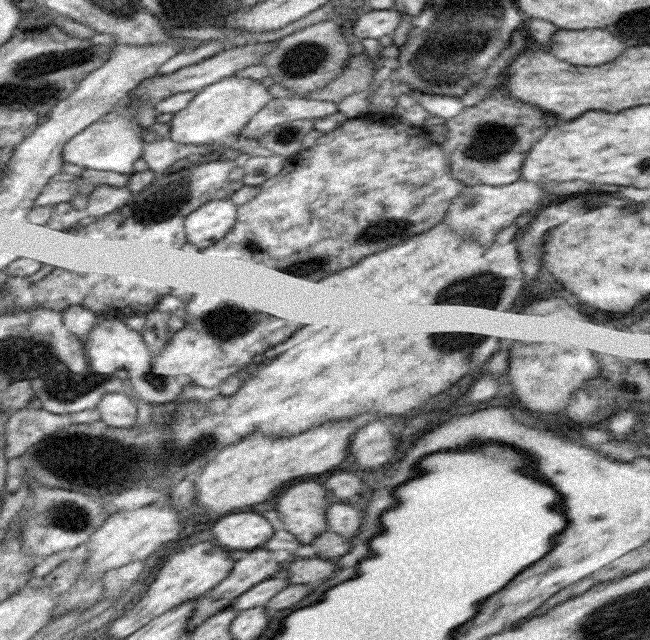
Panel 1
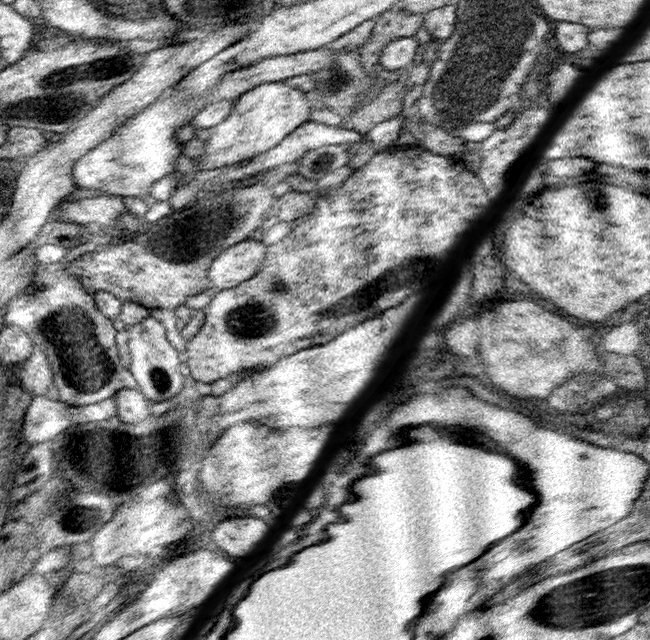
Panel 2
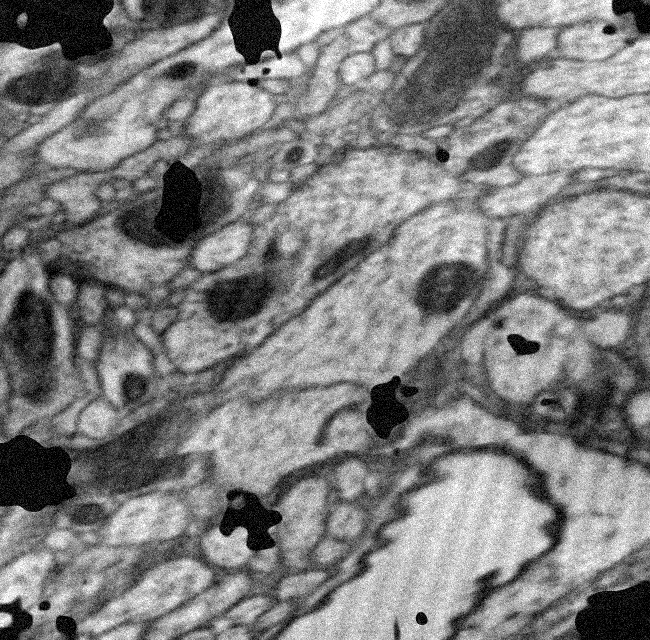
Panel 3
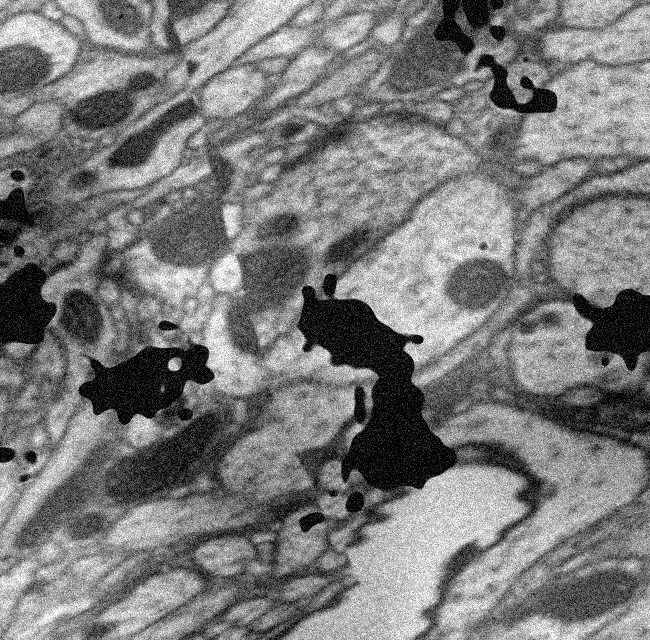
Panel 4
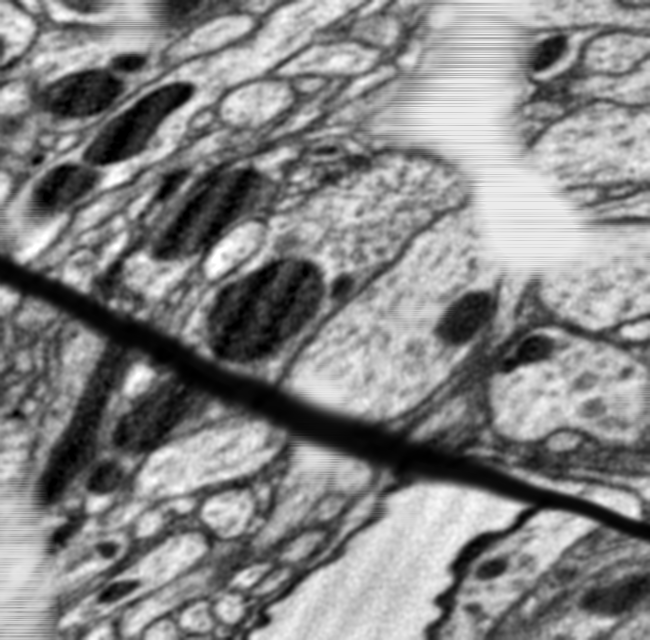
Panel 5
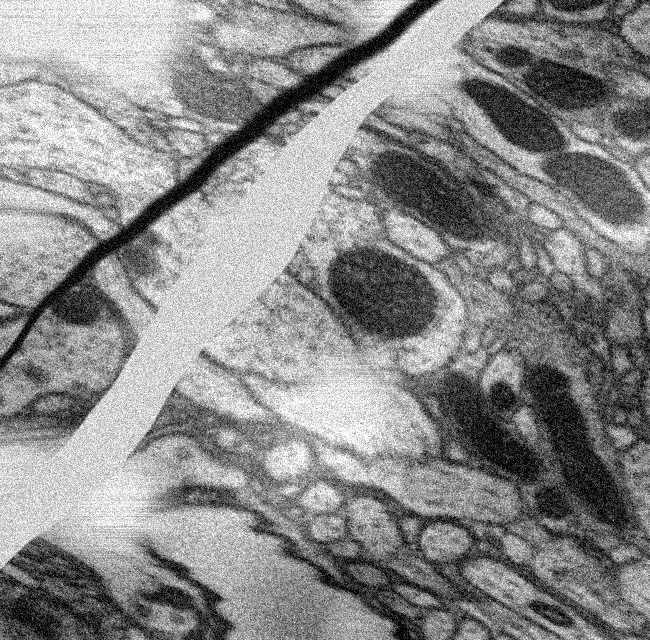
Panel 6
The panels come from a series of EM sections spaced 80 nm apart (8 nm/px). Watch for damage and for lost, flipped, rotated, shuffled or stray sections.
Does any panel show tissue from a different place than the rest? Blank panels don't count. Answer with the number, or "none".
none

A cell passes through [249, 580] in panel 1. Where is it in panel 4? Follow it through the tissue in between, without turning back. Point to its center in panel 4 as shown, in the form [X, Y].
[186, 622]

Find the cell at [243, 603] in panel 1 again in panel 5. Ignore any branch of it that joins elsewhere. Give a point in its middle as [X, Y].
[243, 578]

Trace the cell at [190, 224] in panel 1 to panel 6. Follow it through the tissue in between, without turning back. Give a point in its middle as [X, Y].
[402, 230]

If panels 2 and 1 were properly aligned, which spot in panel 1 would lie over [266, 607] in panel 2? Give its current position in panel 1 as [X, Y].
[301, 639]

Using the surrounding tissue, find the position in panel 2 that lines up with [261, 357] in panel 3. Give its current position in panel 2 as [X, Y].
[278, 381]

